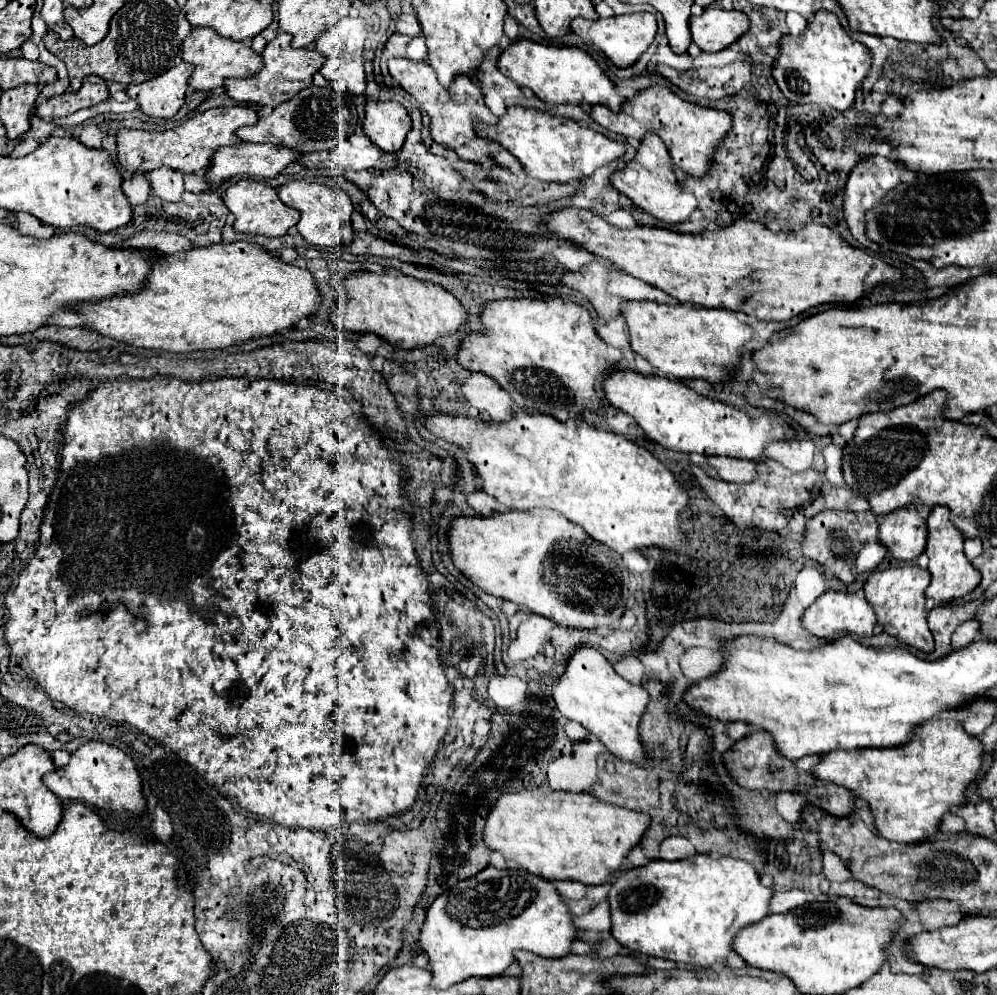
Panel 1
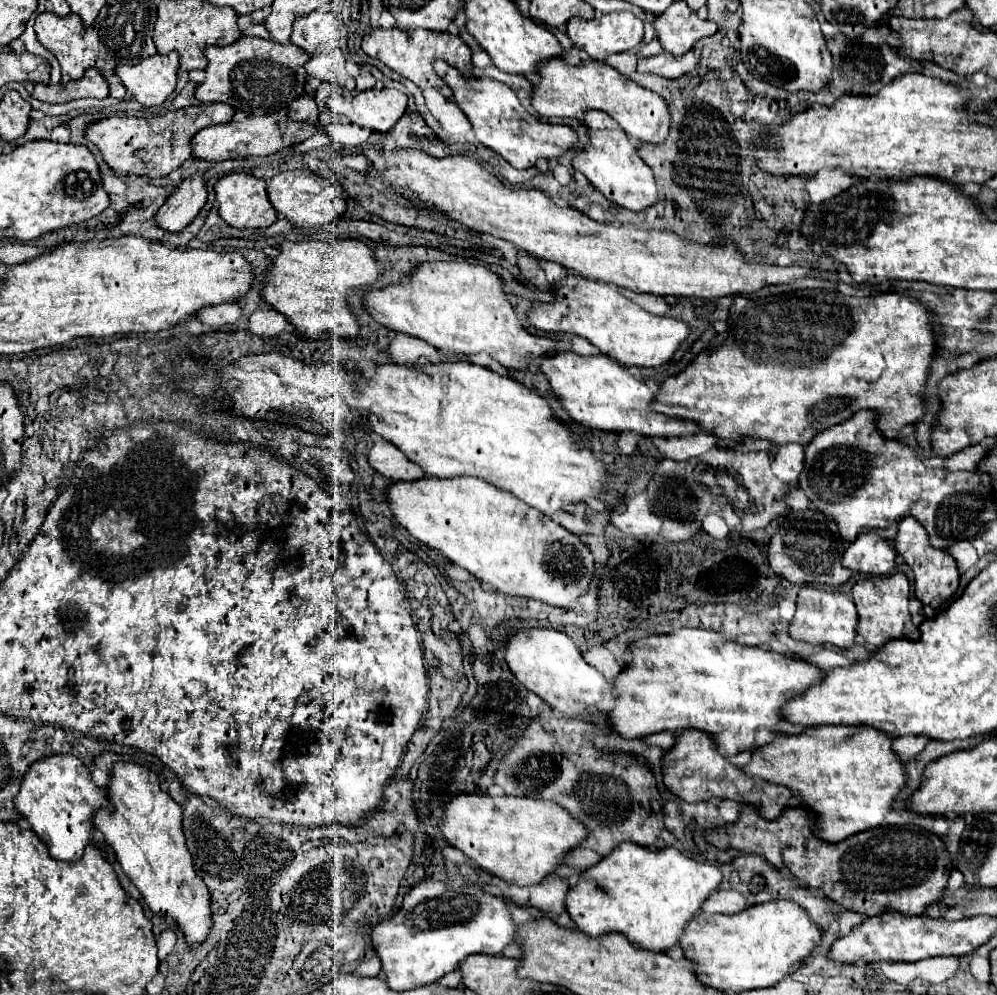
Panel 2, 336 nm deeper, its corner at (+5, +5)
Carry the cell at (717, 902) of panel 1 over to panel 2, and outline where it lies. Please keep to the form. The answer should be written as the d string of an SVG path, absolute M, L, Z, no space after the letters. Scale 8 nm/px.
M622 843L598 865L584 871L582 879L566 895L566 909L578 929L582 933L588 933L590 937L622 933L636 945L648 947L650 951L668 951L672 945L680 943L686 925L694 919L696 913L702 911L704 901L710 897L712 891L718 889L720 883L722 871L714 863L696 861L674 847L664 847L654 853L652 849L640 847L636 843Z

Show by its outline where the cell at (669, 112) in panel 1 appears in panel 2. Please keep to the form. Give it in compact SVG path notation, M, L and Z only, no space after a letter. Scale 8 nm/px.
M550 59L550 63L542 63L540 65L540 77L542 81L534 87L534 95L532 95L532 105L534 109L544 115L544 117L576 117L576 119L584 119L586 111L598 109L608 113L628 135L644 141L644 143L662 143L668 139L670 133L670 121L672 115L668 111L668 105L664 101L662 95L658 95L656 91L650 91L646 87L640 87L636 81L624 79L622 73L618 73L614 67L604 65L604 63L592 63L592 61L582 61L580 65L568 65L564 59Z

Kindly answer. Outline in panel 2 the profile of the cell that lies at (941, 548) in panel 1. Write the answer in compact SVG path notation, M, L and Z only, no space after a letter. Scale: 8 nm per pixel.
M902 519L900 521L900 531L896 535L896 551L904 557L904 561L912 567L914 571L914 595L922 601L922 603L930 603L930 605L942 605L952 593L956 593L958 589L958 567L956 561L942 549L936 549L930 545L930 537L926 533L926 529L914 519Z

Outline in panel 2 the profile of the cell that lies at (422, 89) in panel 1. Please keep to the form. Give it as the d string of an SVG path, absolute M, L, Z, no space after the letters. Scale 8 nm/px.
M376 29L370 35L364 37L362 49L366 55L380 59L384 65L388 65L392 71L400 73L402 77L414 81L422 91L424 89L436 89L436 73L434 73L434 61L444 59L452 67L456 67L462 75L470 73L470 49L460 39L450 35L448 31L444 35L432 35L430 31L414 31L412 35L404 35L400 29Z

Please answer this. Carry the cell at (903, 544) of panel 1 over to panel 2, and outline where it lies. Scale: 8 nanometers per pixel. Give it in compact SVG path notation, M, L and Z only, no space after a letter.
M876 533L858 535L856 541L844 553L844 567L852 571L886 575L896 567L896 549L890 541L878 537Z

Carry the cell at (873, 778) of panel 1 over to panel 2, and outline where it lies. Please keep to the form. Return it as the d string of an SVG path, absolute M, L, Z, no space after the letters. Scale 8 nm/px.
M860 725L808 727L800 735L778 735L772 743L758 747L744 771L792 789L816 815L816 835L842 841L848 835L882 827L886 815L894 811L896 797L908 781L904 761L892 749L894 739Z

